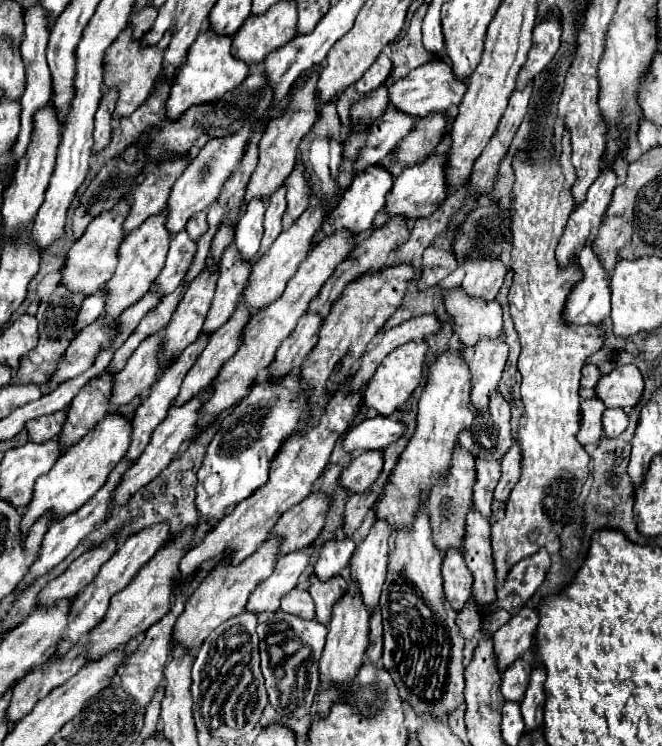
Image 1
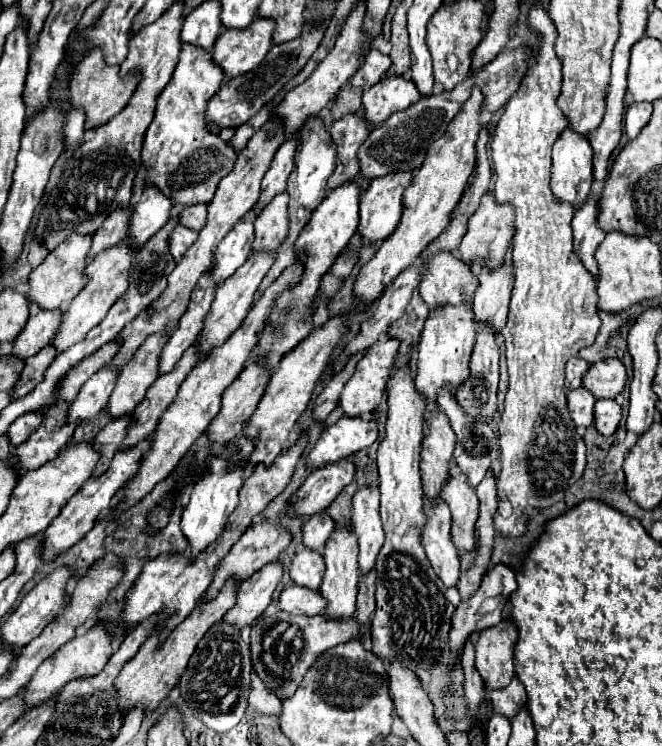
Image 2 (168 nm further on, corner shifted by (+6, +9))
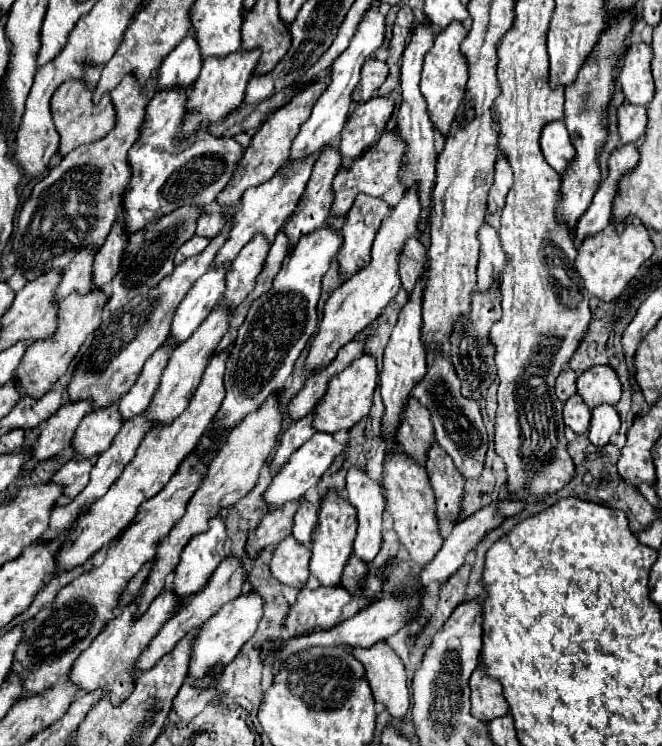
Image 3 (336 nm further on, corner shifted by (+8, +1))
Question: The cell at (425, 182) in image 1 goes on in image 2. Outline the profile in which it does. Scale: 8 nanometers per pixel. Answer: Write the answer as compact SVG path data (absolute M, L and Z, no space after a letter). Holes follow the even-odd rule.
M412 170L374 178L360 198L358 234L364 244L388 238L402 216L402 194L412 182ZM376 218L380 224L376 224Z

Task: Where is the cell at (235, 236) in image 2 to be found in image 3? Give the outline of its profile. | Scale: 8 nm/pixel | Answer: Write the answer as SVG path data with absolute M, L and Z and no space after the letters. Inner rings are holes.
M212 268L208 270L208 274L196 280L192 290L184 296L184 300L176 308L166 344L170 346L182 344L208 318L208 314L214 310L216 302L224 294L226 272L228 272L226 268Z

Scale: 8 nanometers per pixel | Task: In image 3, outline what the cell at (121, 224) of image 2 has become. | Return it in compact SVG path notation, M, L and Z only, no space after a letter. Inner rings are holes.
M80 250L72 262L70 268L64 270L62 280L54 292L52 302L64 300L68 294L78 292L78 294L88 294L92 290L92 262L94 262L96 250Z

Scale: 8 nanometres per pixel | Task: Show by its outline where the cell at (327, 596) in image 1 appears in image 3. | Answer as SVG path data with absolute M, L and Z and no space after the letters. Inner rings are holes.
M288 536L274 546L270 572L282 584L304 588L310 574L308 562L310 562L310 548Z

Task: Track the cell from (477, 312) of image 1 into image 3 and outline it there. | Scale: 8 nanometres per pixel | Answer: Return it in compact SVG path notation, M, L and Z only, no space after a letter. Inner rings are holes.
M408 238L408 242L404 242L404 248L400 252L400 280L402 286L406 288L406 292L412 292L416 280L420 278L420 274L426 272L428 264L426 264L426 246L422 242L418 242L418 238Z

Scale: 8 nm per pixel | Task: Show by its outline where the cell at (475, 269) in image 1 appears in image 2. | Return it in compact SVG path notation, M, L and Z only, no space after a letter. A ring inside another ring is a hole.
M486 192L480 202L480 208L468 220L468 232L458 248L458 258L468 266L478 264L496 270L498 266L504 264L504 254L510 246L512 234L514 234L514 214L510 212L510 206L500 206L496 198L490 192Z

